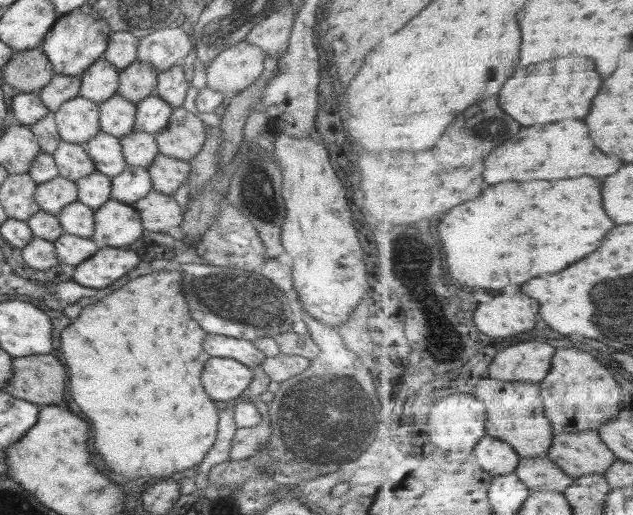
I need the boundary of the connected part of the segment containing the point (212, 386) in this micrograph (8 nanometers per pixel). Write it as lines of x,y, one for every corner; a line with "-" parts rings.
210,356
201,377
206,393
213,400
227,402
247,389
253,378
253,369
235,359

